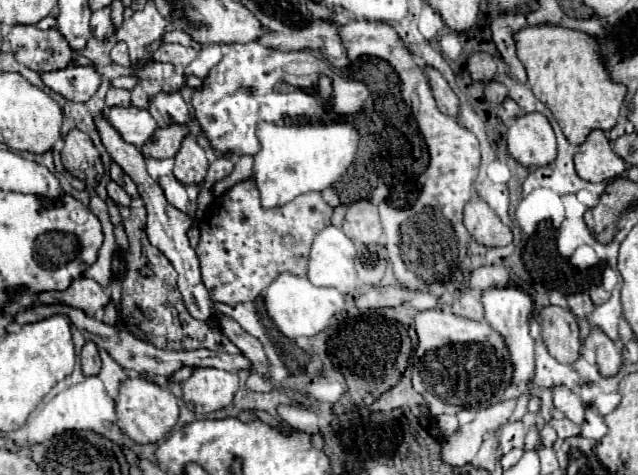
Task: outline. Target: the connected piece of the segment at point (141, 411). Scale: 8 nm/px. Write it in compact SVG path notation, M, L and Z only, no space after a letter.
M142 376L126 378L120 384L120 392L116 398L116 418L118 428L128 434L130 440L138 444L152 444L162 440L178 422L178 400L168 388L162 388Z

